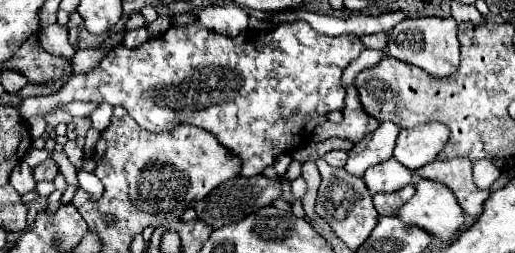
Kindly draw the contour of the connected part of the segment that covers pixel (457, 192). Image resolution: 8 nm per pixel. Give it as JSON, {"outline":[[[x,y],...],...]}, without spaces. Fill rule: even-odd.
{"outline":[[[465,157],[447,159],[447,161],[435,159],[435,161],[427,163],[425,167],[417,169],[415,173],[421,179],[433,179],[437,183],[447,185],[467,215],[471,215],[475,219],[481,215],[481,211],[483,211],[481,205],[489,197],[489,191],[483,193],[475,187],[473,177],[471,177],[469,159],[465,159]]]}

